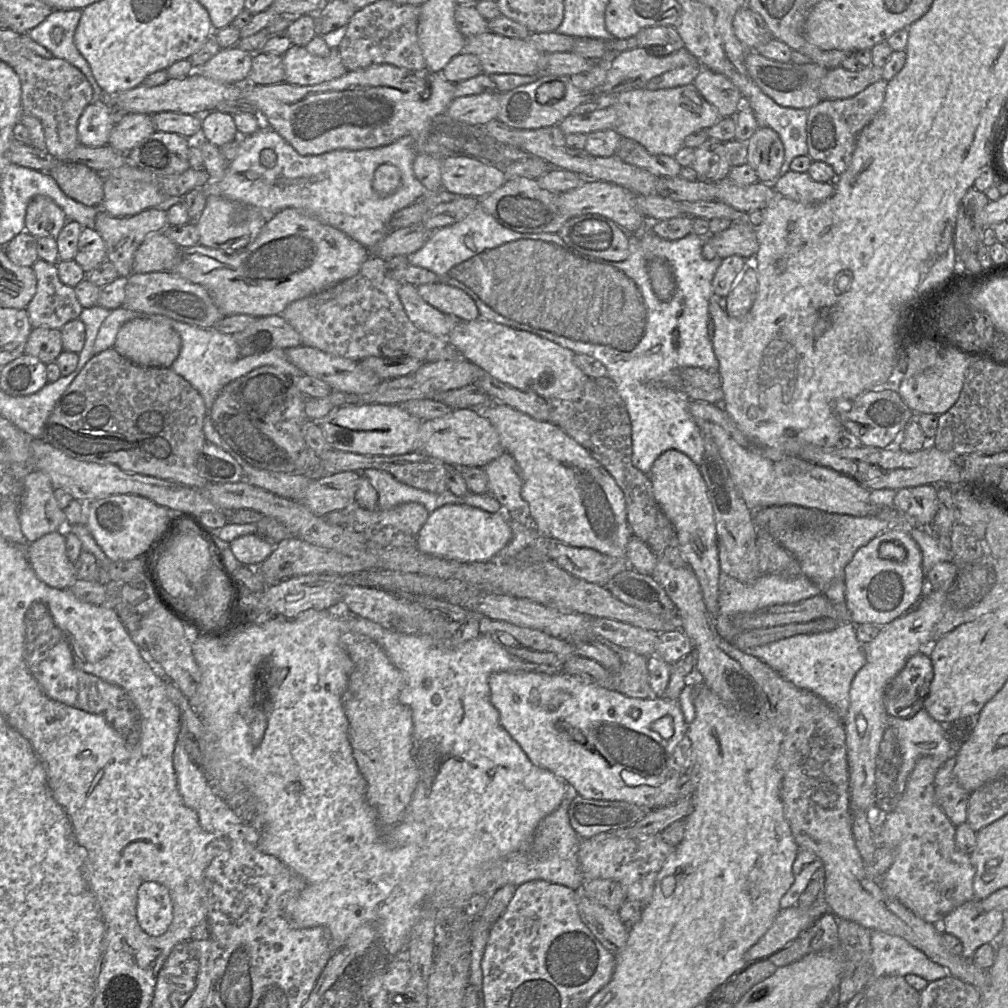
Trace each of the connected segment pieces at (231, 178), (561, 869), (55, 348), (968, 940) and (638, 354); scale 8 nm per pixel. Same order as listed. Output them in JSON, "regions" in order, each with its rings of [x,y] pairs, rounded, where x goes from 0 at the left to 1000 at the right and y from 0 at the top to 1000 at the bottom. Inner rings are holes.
{"regions":[[[[261,124],[252,133],[237,135],[236,154],[232,159],[226,161],[223,174],[217,179],[209,179],[201,188],[205,194],[217,194],[254,204],[267,212],[274,212],[284,206],[295,207],[339,229],[367,248],[388,229],[386,220],[391,211],[418,198],[425,192],[423,187],[411,173],[410,161],[415,153],[412,134],[403,134],[388,143],[374,147],[330,149],[316,154],[298,154],[275,131]],[[379,163],[391,164],[398,174],[395,188],[384,194],[377,194],[369,186],[371,171]]],[[[565,779],[562,781],[561,790],[552,804],[539,812],[532,820],[523,840],[513,846],[492,854],[489,860],[489,875],[476,887],[469,888],[461,902],[461,914],[465,916],[478,904],[490,886],[499,878],[507,876],[518,878],[525,874],[539,873],[575,884],[580,871],[573,852],[575,831],[564,817],[563,802],[573,790]]],[[[46,324],[33,325],[25,342],[25,350],[49,361],[62,350],[60,326]]],[[[967,891],[966,893],[959,894],[953,899],[943,904],[941,907],[939,907],[936,911],[933,917],[928,917],[928,918],[932,918],[934,924],[937,924],[948,929],[954,935],[954,938],[955,938],[953,948],[958,952],[964,952],[967,943],[973,938],[978,936],[988,935],[991,926],[994,924],[995,917],[996,917],[996,904],[983,903],[983,904],[977,905],[977,904],[970,903],[968,900],[968,891]]],[[[477,205],[466,211],[457,219],[448,223],[429,229],[422,242],[405,255],[407,263],[422,266],[431,270],[437,280],[450,284],[461,289],[469,296],[475,309],[475,315],[498,321],[513,327],[522,328],[546,337],[555,343],[568,348],[570,351],[579,351],[595,358],[602,366],[602,371],[610,381],[611,388],[619,399],[627,423],[627,461],[640,471],[644,471],[650,456],[662,446],[672,446],[683,452],[690,461],[696,457],[698,439],[696,428],[689,420],[685,408],[686,396],[680,390],[670,389],[659,383],[659,374],[664,370],[675,369],[680,364],[694,364],[712,367],[713,359],[707,347],[707,339],[702,332],[703,301],[707,293],[706,278],[717,257],[712,254],[701,258],[696,254],[698,236],[684,231],[672,238],[662,238],[654,235],[645,227],[627,231],[624,239],[624,253],[614,260],[603,259],[596,256],[576,252],[563,244],[553,231],[516,231],[498,224],[489,214],[483,212]],[[648,256],[657,256],[665,264],[670,280],[671,291],[664,299],[656,299],[648,289],[644,276],[642,262]]]]}

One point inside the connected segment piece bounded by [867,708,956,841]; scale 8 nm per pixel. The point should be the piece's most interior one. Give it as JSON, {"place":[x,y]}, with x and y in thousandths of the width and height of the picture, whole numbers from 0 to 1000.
{"place":[914,729]}

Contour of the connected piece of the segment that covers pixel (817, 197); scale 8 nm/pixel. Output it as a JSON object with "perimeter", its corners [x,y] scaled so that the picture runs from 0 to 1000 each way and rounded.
{"perimeter":[[[784,169],[773,175],[765,184],[772,193],[798,203],[813,202],[828,190],[827,181],[811,181],[801,171]]]}

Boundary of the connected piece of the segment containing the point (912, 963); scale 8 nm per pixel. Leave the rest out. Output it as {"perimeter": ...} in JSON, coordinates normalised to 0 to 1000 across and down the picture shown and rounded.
{"perimeter":[[[864,924],[865,971],[881,967],[911,967],[921,974],[944,968],[942,963],[892,929]]]}

